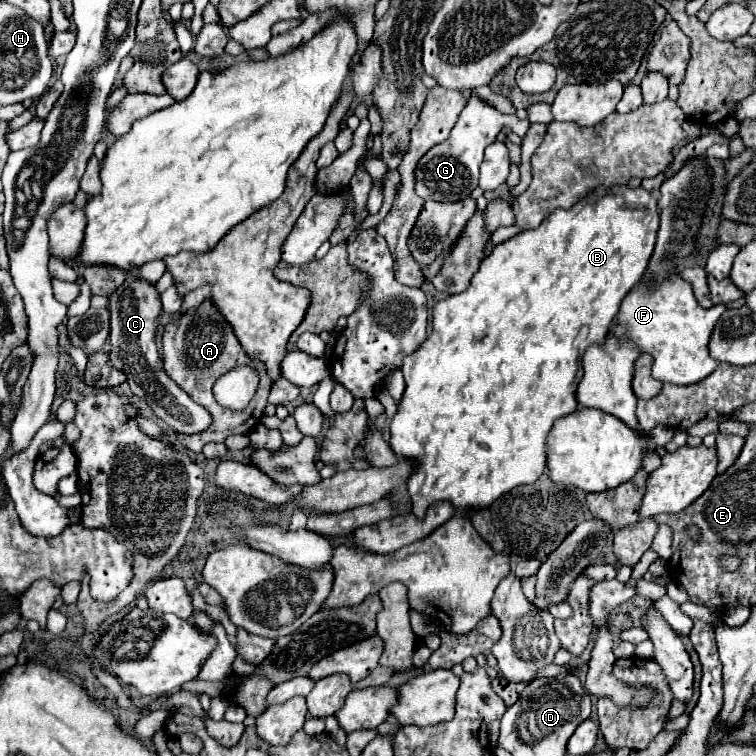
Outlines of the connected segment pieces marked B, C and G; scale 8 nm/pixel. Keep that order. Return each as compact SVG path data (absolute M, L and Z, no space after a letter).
M610 188L604 194L594 194L590 200L582 200L574 204L572 208L564 210L558 208L550 214L538 228L524 230L516 234L514 238L498 244L492 254L482 262L482 268L472 276L470 286L454 296L448 296L434 306L434 320L432 320L432 332L424 340L422 346L416 348L410 356L406 356L402 364L406 390L400 398L398 412L390 420L390 448L396 456L402 456L406 460L414 462L414 472L406 480L406 488L412 500L412 512L418 518L426 516L426 510L430 504L436 502L450 502L454 510L470 512L470 510L486 510L492 506L494 500L498 500L502 494L510 492L516 486L522 484L534 484L538 476L546 468L546 436L552 428L552 424L576 412L578 400L576 400L576 388L582 380L582 354L588 346L602 344L612 328L612 322L618 314L622 298L640 282L644 276L644 270L648 266L648 260L652 256L654 244L656 244L656 232L658 232L658 208L656 198L652 192L646 192L644 188Z
M130 278L126 286L122 286L110 296L110 362L118 370L126 372L132 394L148 402L148 406L164 424L168 424L172 430L180 434L198 434L212 424L212 416L204 406L196 404L182 388L178 388L164 372L162 358L156 350L156 328L160 310L160 294L146 280Z
M470 94L466 108L462 110L452 134L446 142L430 148L416 168L416 192L424 200L438 200L438 202L460 202L466 200L472 190L478 186L478 168L484 158L484 148L490 146L500 130L510 126L512 132L518 132L520 138L528 130L528 120L520 122L516 116L506 116L482 100L478 94Z

